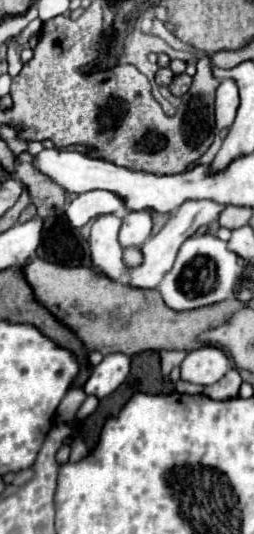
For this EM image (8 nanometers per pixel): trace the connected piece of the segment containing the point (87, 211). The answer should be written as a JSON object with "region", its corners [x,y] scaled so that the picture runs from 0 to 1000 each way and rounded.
{"region":[[[394,356],[315,363],[260,390],[268,416],[291,427],[323,427],[346,412],[402,401],[441,401],[441,397],[449,401],[465,397],[465,404],[488,404],[496,390],[488,382],[472,382],[472,375],[457,375],[457,367],[441,367],[441,360],[394,360]]]}

